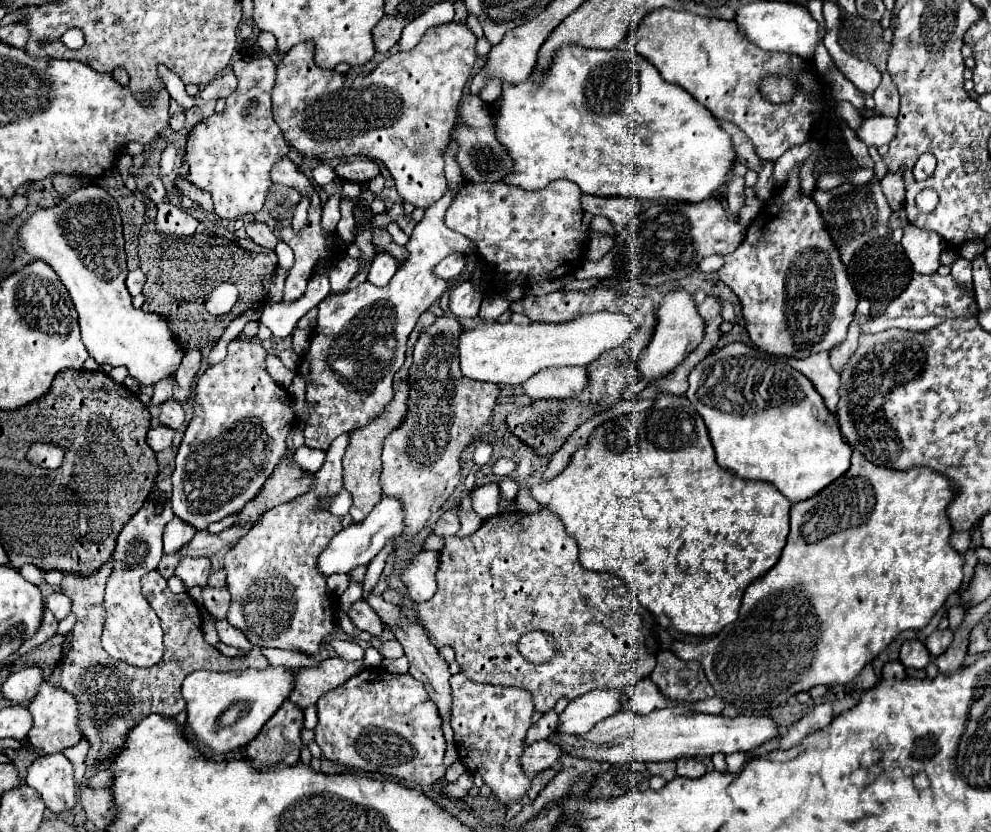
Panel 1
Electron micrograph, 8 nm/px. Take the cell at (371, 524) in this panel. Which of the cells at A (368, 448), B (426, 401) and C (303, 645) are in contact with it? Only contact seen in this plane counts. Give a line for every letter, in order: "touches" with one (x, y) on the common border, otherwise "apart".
A: touches (369, 512)
B: touches (402, 509)
C: touches (321, 552)

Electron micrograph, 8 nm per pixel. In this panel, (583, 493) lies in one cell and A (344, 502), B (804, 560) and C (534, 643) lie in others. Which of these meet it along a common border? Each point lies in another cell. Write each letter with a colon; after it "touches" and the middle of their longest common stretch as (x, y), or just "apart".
A: apart
B: touches (759, 578)
C: apart

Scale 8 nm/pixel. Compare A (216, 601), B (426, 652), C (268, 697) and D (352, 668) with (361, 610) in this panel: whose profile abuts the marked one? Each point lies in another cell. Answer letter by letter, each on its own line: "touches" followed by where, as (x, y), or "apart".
A: apart
B: touches (376, 613)
C: apart
D: apart

